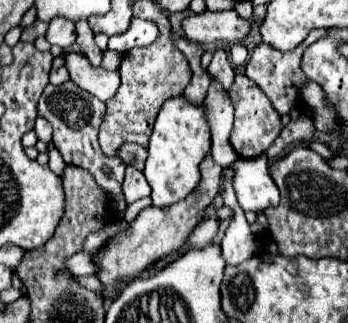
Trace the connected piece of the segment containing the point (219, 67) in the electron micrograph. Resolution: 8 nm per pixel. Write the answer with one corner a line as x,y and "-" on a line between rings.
216,48
214,58
208,66
208,76
210,76
210,80
218,82
224,88
224,92
230,90
230,86
234,82
234,70
232,70
232,64
222,48

